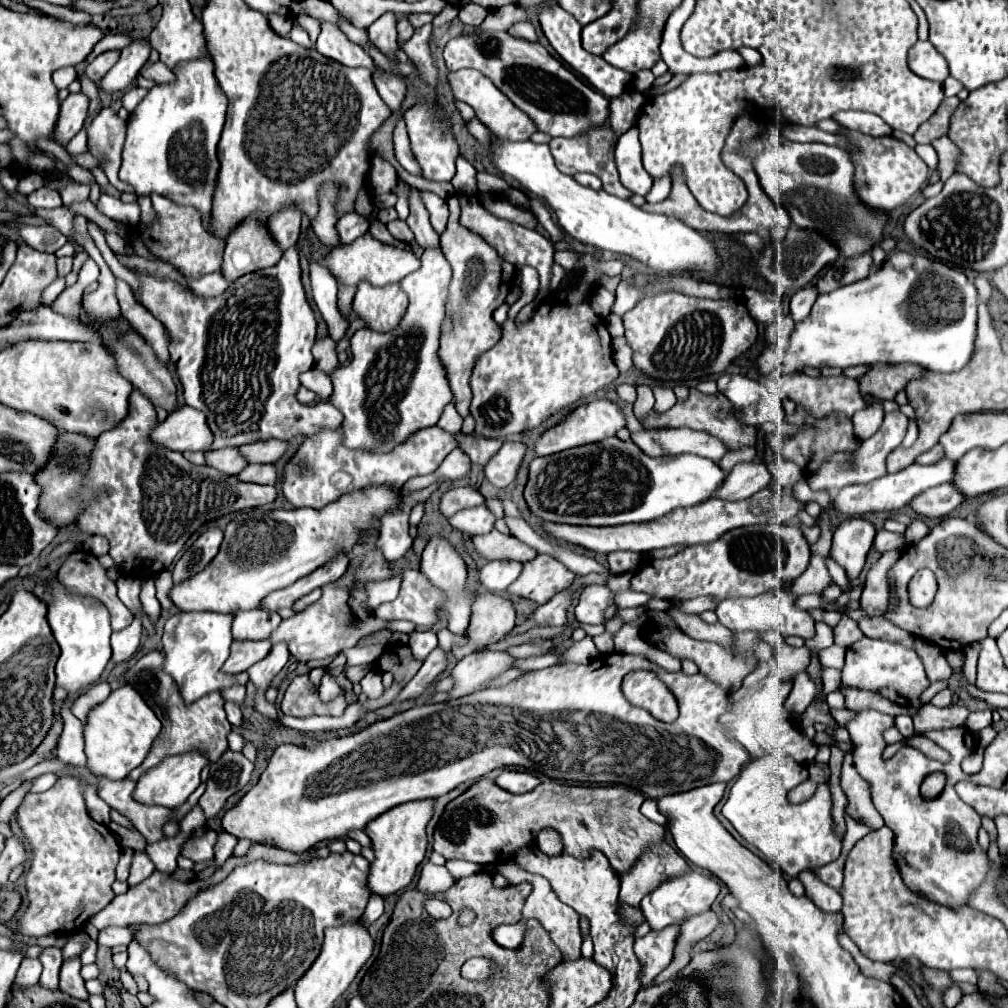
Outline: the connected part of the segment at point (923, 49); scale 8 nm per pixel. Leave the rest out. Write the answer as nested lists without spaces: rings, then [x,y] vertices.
[[[917,42],[909,50],[909,68],[927,80],[943,82],[949,76],[947,60],[937,52],[937,48],[931,42]]]

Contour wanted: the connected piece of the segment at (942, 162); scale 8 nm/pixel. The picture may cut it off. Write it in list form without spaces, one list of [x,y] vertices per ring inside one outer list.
[[[947,136],[939,138],[933,142],[933,148],[937,150],[939,156],[939,170],[941,170],[941,180],[947,180],[951,174],[955,174],[957,170],[957,162],[959,162],[959,150],[953,144],[953,140],[949,140]]]

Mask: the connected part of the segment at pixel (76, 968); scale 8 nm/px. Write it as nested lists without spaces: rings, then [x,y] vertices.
[[[69,960],[63,962],[61,966],[61,978],[59,978],[59,988],[67,992],[73,998],[79,1000],[89,1000],[89,992],[85,988],[85,982],[81,978],[81,962],[79,960]]]

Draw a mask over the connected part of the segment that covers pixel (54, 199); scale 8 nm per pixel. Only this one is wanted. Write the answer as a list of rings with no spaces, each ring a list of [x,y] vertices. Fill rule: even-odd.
[[[43,186],[43,188],[35,190],[33,194],[29,194],[27,200],[29,200],[29,204],[33,208],[57,208],[57,206],[61,206],[59,192],[57,190],[51,190],[47,186]]]

